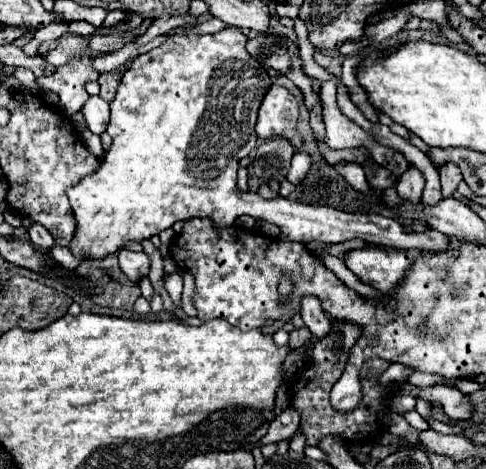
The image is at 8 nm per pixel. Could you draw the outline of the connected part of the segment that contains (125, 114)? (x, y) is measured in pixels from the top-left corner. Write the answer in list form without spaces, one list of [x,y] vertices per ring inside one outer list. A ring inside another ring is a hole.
[[[224,28],[216,34],[204,34],[204,36],[198,36],[198,34],[190,34],[190,36],[170,36],[166,42],[162,42],[158,48],[146,52],[146,54],[140,54],[132,68],[122,76],[120,80],[120,86],[118,86],[118,92],[116,92],[116,98],[110,102],[110,108],[112,108],[112,118],[110,118],[110,124],[106,128],[106,132],[112,136],[112,146],[110,150],[106,152],[102,164],[100,164],[100,170],[94,172],[92,176],[86,176],[80,184],[76,184],[74,188],[68,190],[68,198],[70,198],[70,204],[72,204],[72,210],[74,210],[74,216],[76,216],[76,236],[74,240],[70,242],[72,250],[76,256],[84,256],[88,254],[88,258],[102,258],[102,256],[108,256],[110,252],[118,252],[124,248],[124,244],[128,240],[144,240],[144,238],[152,238],[154,234],[170,228],[174,222],[178,220],[188,220],[188,218],[210,218],[218,228],[228,228],[232,226],[232,222],[242,216],[242,214],[248,214],[248,216],[254,216],[256,220],[266,220],[266,222],[272,222],[281,229],[281,235],[278,236],[280,241],[289,242],[300,242],[300,244],[310,244],[310,242],[324,242],[324,244],[338,244],[338,242],[346,242],[346,240],[352,240],[352,238],[360,238],[360,240],[366,240],[366,242],[372,242],[372,244],[380,244],[380,246],[390,246],[390,248],[398,248],[398,250],[410,250],[410,248],[416,248],[416,250],[422,250],[422,252],[450,252],[454,250],[450,246],[450,238],[444,236],[442,232],[438,230],[432,230],[432,228],[426,228],[424,232],[404,232],[402,226],[394,220],[394,218],[386,218],[386,216],[380,216],[380,214],[358,214],[358,212],[344,212],[342,208],[332,208],[332,206],[322,206],[322,204],[304,204],[304,202],[292,202],[292,200],[286,200],[286,198],[272,198],[272,200],[264,200],[262,196],[258,194],[242,194],[236,186],[236,176],[238,176],[238,160],[240,158],[246,158],[252,148],[256,146],[256,132],[254,132],[254,126],[256,126],[256,118],[258,118],[258,108],[268,92],[268,88],[272,86],[272,78],[268,76],[266,68],[262,64],[258,64],[258,60],[254,60],[248,52],[246,52],[246,36],[238,30],[238,28]]]

